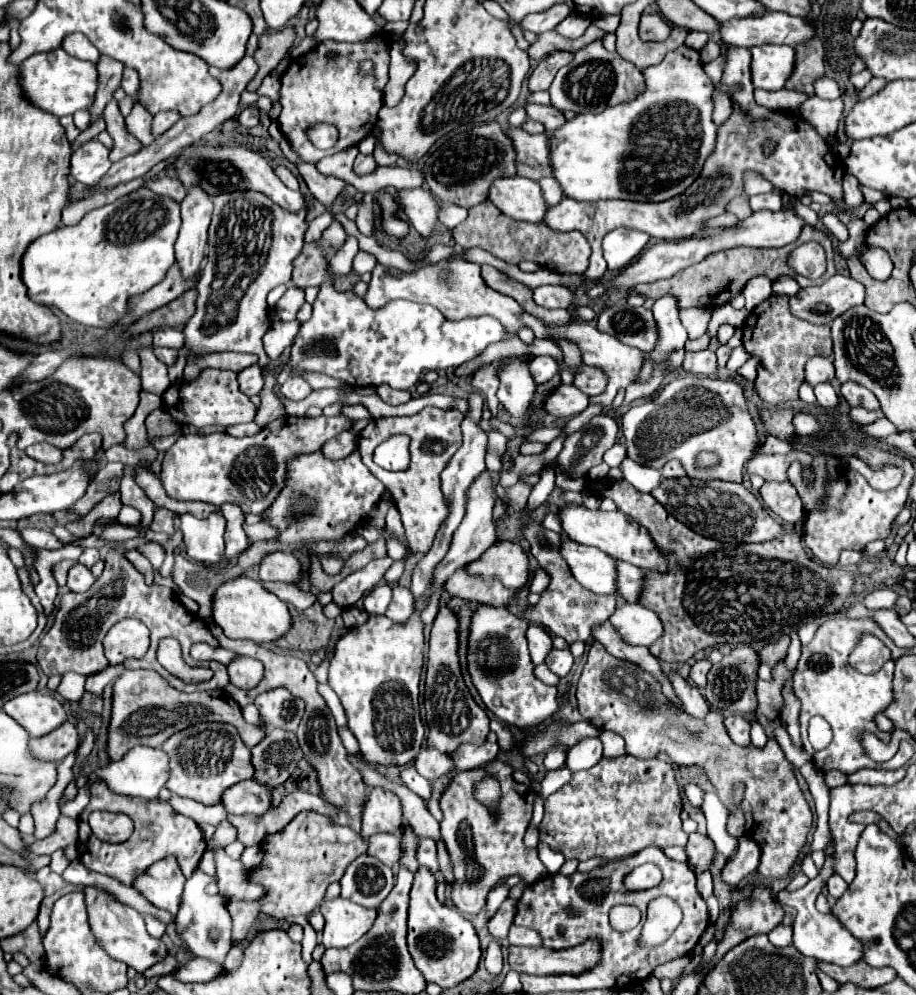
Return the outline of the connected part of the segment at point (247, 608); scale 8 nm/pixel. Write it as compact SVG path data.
M236 577L224 583L214 595L214 621L224 629L224 633L232 639L248 639L258 645L274 643L282 635L286 635L292 627L292 617L288 605L280 601L274 593L270 593L260 581L250 577Z

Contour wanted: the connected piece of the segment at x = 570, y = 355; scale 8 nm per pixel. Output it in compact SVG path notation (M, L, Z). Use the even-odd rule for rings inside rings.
M558 341L558 345L562 347L564 359L566 359L568 365L578 365L578 363L582 363L582 359L578 357L578 347L576 347L576 345L570 345L570 341Z

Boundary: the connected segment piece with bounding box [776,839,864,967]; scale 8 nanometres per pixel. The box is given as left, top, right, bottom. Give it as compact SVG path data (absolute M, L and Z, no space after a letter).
M830 839L828 847L826 847L826 863L824 863L820 875L816 879L808 881L802 889L778 891L776 900L781 904L790 905L790 907L794 907L798 911L798 919L794 921L794 947L798 947L798 951L802 951L806 957L816 957L818 961L828 961L828 963L836 963L840 967L850 967L850 965L858 963L864 957L862 941L858 941L858 937L854 937L840 923L840 919L836 915L820 913L815 907L817 896L832 875L836 875L836 869L834 869L834 839Z

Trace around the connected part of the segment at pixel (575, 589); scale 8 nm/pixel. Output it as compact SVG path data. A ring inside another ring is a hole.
M522 519L522 535L524 539L538 539L530 541L530 551L544 567L544 571L550 575L550 585L548 589L540 595L540 601L536 605L530 605L524 613L524 619L530 623L540 623L544 625L552 635L558 635L566 639L568 643L574 641L590 641L590 625L594 621L602 621L602 617L610 617L616 611L616 601L614 597L598 597L594 593L588 593L570 573L570 567L566 561L560 557L560 533L554 533L550 529L544 529L540 521L532 519ZM586 601L594 601L594 609L586 609Z

